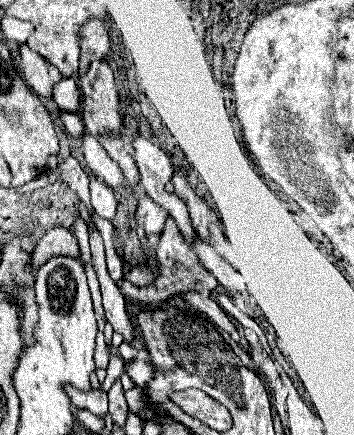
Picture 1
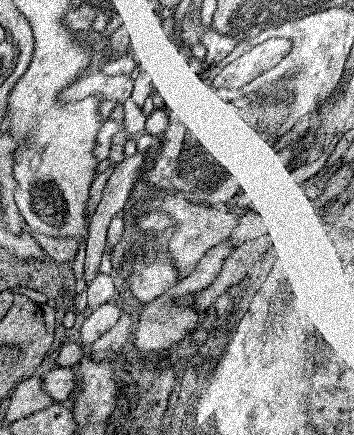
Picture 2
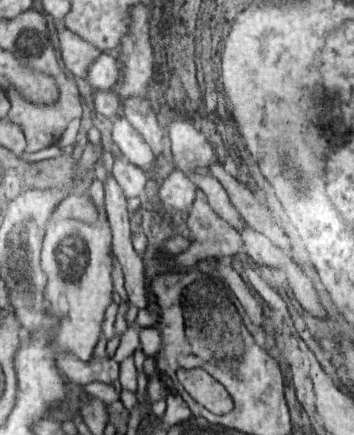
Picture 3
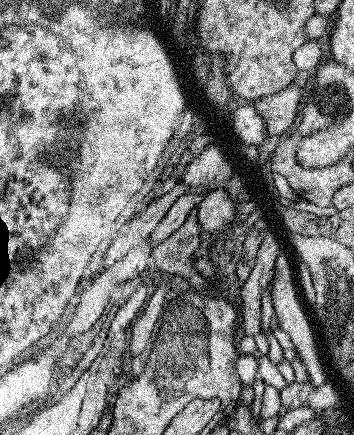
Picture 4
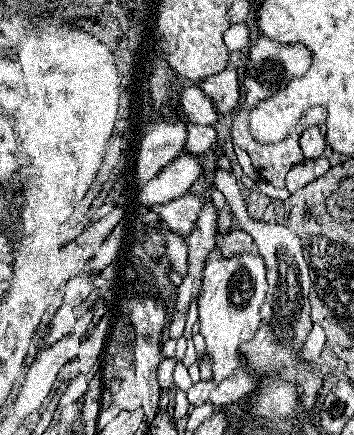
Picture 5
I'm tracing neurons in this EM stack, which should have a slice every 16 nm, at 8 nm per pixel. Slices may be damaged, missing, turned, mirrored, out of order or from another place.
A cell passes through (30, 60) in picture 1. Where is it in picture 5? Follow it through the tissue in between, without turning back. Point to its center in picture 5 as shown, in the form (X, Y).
(222, 90)

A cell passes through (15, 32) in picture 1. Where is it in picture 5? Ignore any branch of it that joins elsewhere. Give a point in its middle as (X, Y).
(236, 38)

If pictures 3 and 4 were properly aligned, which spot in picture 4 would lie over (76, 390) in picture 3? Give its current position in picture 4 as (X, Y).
(325, 417)

